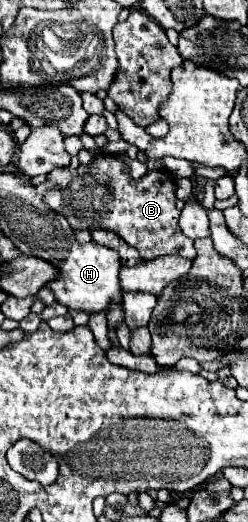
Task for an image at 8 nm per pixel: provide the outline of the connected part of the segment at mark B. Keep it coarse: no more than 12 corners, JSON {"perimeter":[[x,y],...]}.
{"perimeter":[[95,157],[47,175],[73,229],[109,229],[143,259],[195,259],[173,173],[133,181]]}

